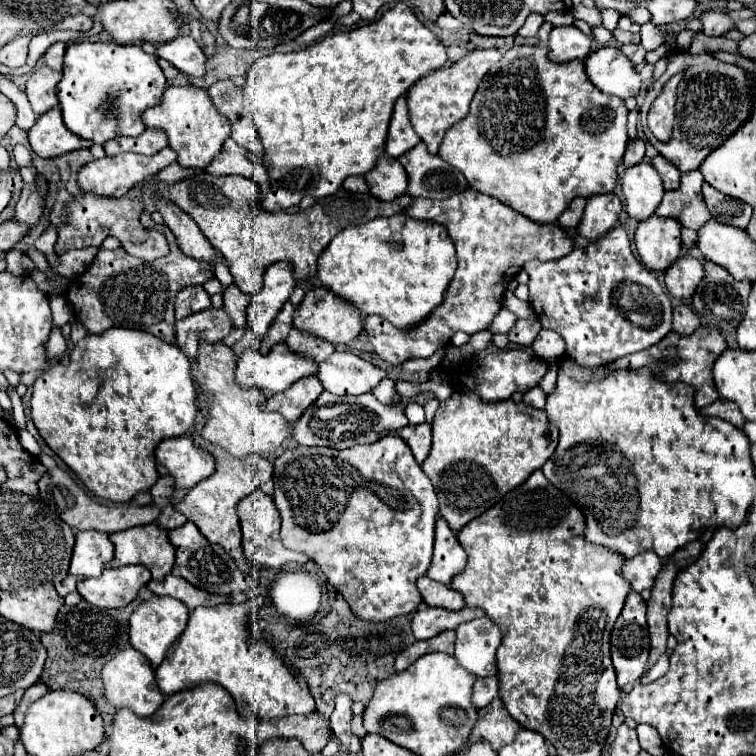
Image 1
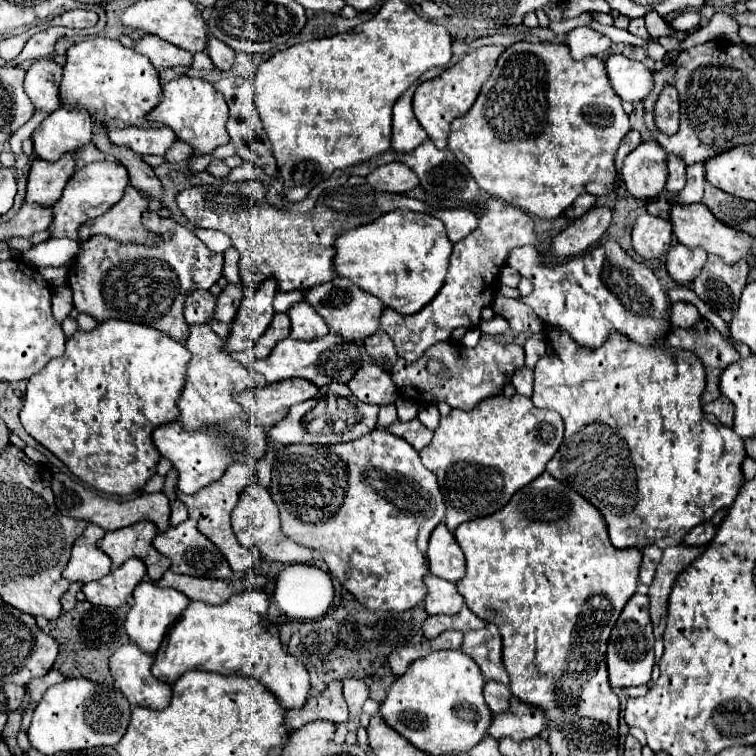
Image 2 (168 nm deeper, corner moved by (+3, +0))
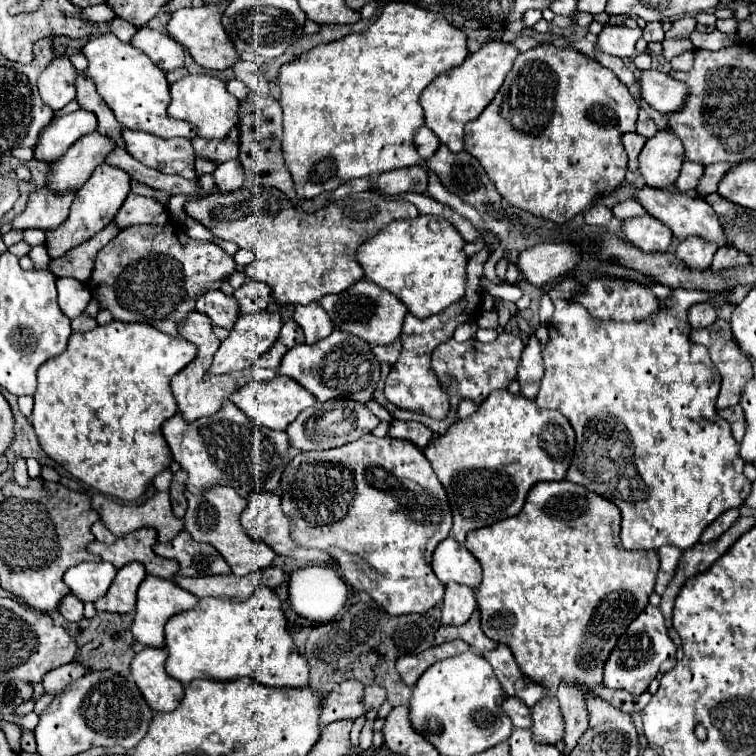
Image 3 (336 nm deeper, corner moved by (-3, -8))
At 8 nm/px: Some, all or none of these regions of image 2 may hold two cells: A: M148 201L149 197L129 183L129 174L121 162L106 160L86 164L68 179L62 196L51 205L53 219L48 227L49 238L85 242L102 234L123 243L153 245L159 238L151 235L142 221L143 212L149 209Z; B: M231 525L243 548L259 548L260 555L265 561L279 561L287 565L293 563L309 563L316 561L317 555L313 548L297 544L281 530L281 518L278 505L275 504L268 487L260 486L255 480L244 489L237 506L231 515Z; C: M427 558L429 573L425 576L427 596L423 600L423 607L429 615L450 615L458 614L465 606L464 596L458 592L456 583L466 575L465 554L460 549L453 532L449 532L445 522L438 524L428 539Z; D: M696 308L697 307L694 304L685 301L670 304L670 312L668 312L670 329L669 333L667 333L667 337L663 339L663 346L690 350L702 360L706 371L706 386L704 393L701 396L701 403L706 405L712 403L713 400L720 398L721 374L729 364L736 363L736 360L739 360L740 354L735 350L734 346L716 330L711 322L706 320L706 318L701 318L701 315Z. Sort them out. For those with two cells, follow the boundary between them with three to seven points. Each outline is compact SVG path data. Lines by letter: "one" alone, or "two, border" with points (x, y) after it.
A: two, border (129, 183), (114, 204), (104, 213), (88, 219), (78, 229), (79, 240)
B: one
C: two, border (429, 573), (442, 577), (455, 583)
D: two, border (701, 319), (698, 319), (689, 327), (670, 327)

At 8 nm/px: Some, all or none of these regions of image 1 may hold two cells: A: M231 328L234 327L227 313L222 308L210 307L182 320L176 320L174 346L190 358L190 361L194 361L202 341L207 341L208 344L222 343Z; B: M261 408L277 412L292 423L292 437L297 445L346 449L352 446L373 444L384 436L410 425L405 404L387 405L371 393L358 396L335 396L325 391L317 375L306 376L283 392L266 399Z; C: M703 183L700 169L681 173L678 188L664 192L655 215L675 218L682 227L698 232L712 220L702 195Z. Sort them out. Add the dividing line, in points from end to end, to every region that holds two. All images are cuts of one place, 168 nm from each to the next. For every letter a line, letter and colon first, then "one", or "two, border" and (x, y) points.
A: one
B: two, border (324, 390), (309, 407), (292, 423)
C: one

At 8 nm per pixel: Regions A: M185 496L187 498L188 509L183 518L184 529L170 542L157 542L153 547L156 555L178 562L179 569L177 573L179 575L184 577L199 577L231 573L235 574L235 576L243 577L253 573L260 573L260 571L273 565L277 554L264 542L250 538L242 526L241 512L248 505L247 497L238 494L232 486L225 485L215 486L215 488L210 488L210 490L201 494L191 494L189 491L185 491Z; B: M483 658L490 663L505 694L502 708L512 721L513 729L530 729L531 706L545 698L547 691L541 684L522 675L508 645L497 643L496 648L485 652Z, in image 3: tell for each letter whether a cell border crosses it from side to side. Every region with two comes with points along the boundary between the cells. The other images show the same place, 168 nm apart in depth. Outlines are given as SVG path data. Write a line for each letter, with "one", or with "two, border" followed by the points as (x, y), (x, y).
A: two, border (184, 529), (197, 541), (209, 543), (223, 557), (231, 572)
B: two, border (505, 697), (514, 695), (530, 707)

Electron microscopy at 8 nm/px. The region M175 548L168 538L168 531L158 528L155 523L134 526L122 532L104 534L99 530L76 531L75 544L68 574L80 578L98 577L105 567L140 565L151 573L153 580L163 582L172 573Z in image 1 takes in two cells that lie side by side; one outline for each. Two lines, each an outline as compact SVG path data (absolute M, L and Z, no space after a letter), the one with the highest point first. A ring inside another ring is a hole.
M155 523L134 526L108 535L114 546L114 557L109 561L108 567L140 565L140 567L145 567L151 573L152 579L157 582L163 582L165 577L172 573L175 548L168 538L168 531L158 528Z
M99 530L76 531L68 574L98 577L113 557L114 546L108 534Z

